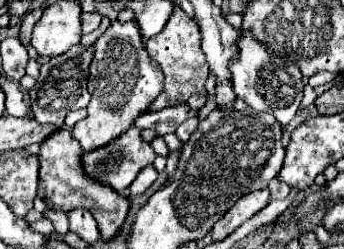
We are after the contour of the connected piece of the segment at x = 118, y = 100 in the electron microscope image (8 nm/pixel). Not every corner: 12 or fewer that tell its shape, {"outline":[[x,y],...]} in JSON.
{"outline":[[134,20],[96,40],[88,118],[72,136],[98,150],[162,92]]}

